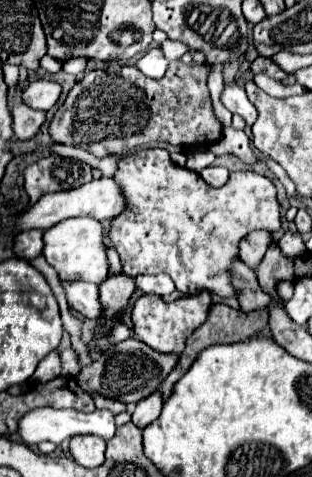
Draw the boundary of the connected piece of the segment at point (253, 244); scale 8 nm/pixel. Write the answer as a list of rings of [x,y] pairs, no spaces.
[[[251,231],[251,235],[247,235],[247,239],[241,239],[241,243],[239,243],[239,257],[251,269],[255,269],[257,263],[263,259],[269,243],[271,243],[271,233],[267,233],[267,231]]]

